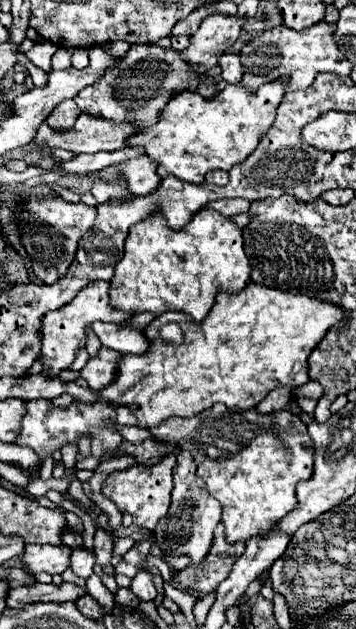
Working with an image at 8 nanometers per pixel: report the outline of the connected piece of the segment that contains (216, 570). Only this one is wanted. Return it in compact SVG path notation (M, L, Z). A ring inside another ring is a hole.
M220 523L214 531L214 541L212 541L208 555L198 565L190 565L190 567L178 571L172 577L172 583L180 585L180 587L196 589L200 593L198 597L204 597L204 595L212 593L220 581L224 581L228 577L234 561L242 553L244 553L244 543L230 545L224 539L224 527Z

